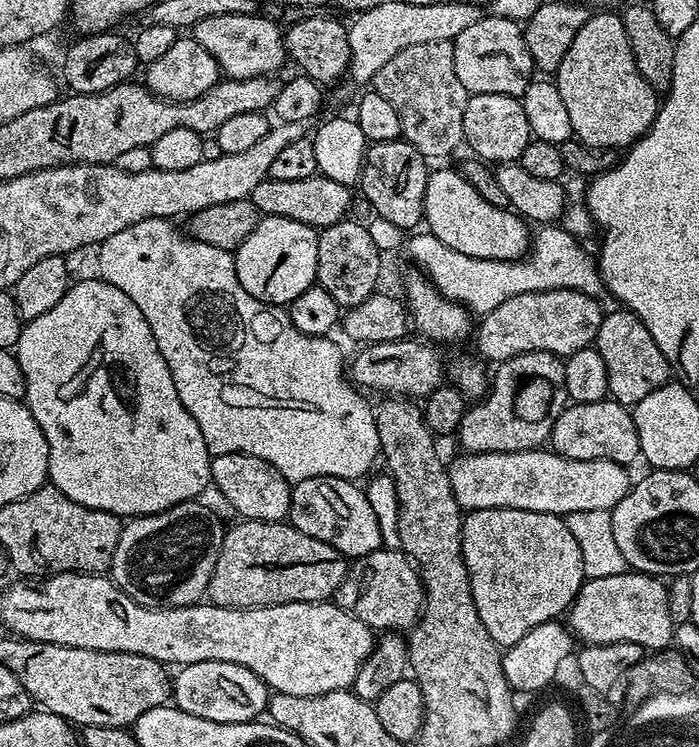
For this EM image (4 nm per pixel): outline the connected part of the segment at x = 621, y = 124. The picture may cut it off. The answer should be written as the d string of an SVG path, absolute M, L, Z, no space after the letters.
M600 10L589 15L586 26L574 34L554 82L570 114L573 137L592 148L627 150L652 128L658 93L638 74L624 24L615 11Z

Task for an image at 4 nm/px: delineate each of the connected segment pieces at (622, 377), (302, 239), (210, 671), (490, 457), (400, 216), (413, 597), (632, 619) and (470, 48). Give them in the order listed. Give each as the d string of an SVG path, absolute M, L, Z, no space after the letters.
M627 310L607 313L602 326L596 335L594 347L602 354L602 362L606 362L608 375L608 396L625 406L635 406L646 398L646 394L654 394L664 384L669 383L670 369L668 359L658 350L658 342L650 338L650 330L642 326L642 322Z
M261 216L260 221L254 226L250 238L238 246L234 254L238 282L242 282L242 290L254 298L267 304L287 306L291 304L302 290L316 283L316 267L318 266L318 232L317 229L306 226L302 222L294 222L294 218L281 216Z
M194 662L183 665L170 684L170 700L194 718L247 724L265 715L270 689L246 666L234 662Z
M551 450L530 452L470 452L447 465L450 486L461 509L534 510L567 518L582 510L611 512L632 489L629 469L609 460L571 460Z
M401 138L399 140L391 140L390 142L378 142L377 144L369 143L368 153L364 155L364 169L362 170L362 174L360 175L360 183L358 185L359 191L364 191L364 196L366 199L368 199L369 206L372 207L373 210L376 211L377 214L380 215L386 223L393 224L393 226L396 228L412 228L408 230L419 229L424 219L424 199L426 198L426 182L428 181L428 173L430 171L430 165L428 164L429 161L422 153L420 153L420 151L417 150L417 148L415 148L410 143L409 140Z
M381 546L370 554L355 557L349 563L334 603L342 610L354 614L358 622L370 629L408 630L422 615L424 584L416 565L403 552Z
M629 570L611 578L585 579L576 600L566 613L573 637L585 645L634 642L646 650L667 648L674 640L668 584L661 577Z
M486 14L474 22L474 26L462 30L452 45L454 74L458 74L458 82L462 82L471 95L506 94L520 98L534 78L534 65L526 46L524 30L515 20Z

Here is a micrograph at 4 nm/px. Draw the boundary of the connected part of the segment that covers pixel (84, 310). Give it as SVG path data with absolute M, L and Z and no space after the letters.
M99 278L80 280L77 284L75 281L51 310L46 310L46 314L25 323L14 353L21 364L22 374L25 375L23 399L34 414L38 426L42 426L42 434L46 434L48 480L51 487L66 494L66 498L87 508L106 510L121 518L135 518L161 512L187 500L195 500L201 495L199 492L204 487L209 487L212 478L212 456L206 446L206 438L202 438L198 422L190 418L190 410L186 410L186 406L182 406L178 398L178 390L174 390L174 378L170 378L170 366L166 366L166 358L162 358L162 350L158 350L158 342L154 342L150 325L146 323L146 318L142 318L142 310L138 310L138 306L134 306L134 302L126 298L126 294L118 290L118 286L110 286Z

